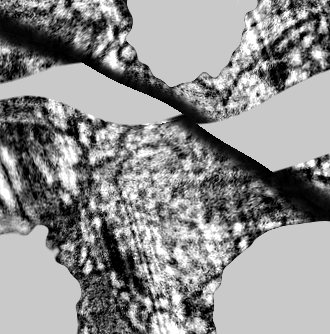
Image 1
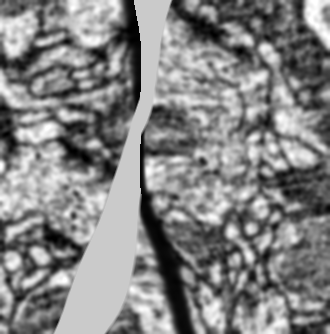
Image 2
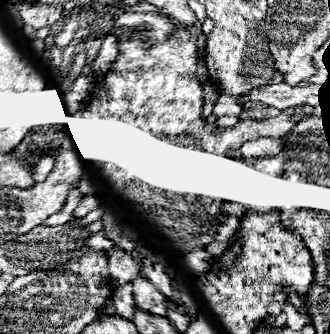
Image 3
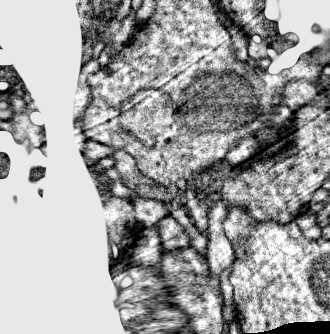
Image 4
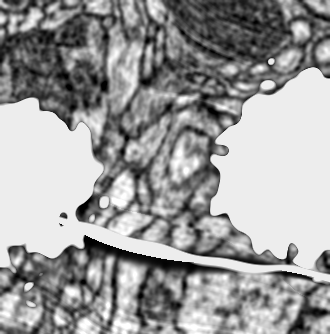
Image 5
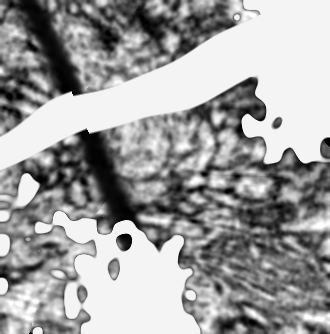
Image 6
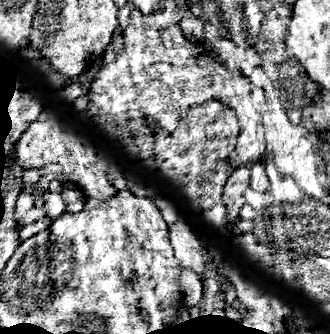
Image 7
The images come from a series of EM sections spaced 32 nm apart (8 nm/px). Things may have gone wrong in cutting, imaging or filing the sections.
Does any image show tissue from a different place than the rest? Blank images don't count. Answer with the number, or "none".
5

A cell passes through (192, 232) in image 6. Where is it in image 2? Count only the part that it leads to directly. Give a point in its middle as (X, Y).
(265, 238)

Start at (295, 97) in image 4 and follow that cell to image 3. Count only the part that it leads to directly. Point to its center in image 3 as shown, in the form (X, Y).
(265, 147)

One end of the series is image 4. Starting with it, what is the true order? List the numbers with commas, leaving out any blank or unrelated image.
4, 3, 7, 2, 1, 6

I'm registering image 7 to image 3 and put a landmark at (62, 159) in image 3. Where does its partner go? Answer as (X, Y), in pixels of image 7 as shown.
(274, 102)

